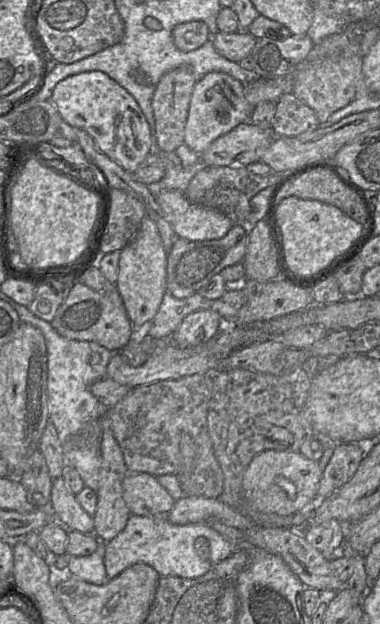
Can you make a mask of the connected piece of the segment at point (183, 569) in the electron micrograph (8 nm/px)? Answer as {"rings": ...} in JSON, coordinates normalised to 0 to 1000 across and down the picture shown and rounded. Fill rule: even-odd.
{"rings":[[[345,824],[337,830],[334,840],[326,845],[326,848],[300,864],[295,864],[284,869],[266,867],[261,870],[255,880],[239,889],[184,891],[184,897],[179,902],[179,920],[184,920],[200,926],[208,926],[213,929],[221,929],[232,934],[242,934],[250,938],[276,938],[284,934],[284,931],[289,928],[303,926],[324,913],[342,909],[345,905],[358,904],[358,902],[382,902],[382,904],[389,904],[397,909],[403,909],[421,923],[466,923],[466,925],[489,926],[489,928],[508,928],[508,926],[518,926],[518,925],[526,925],[526,923],[542,920],[561,907],[566,907],[576,901],[582,901],[589,896],[595,896],[597,893],[603,893],[613,885],[616,885],[613,873],[595,862],[589,862],[576,853],[566,851],[563,848],[558,848],[555,845],[550,845],[545,841],[537,841],[537,840],[461,841],[442,833],[439,824],[408,824],[403,827],[366,827],[366,825]],[[524,861],[539,862],[545,865],[545,869],[537,869],[537,870],[545,870],[545,877],[547,877],[545,894],[534,894],[516,885],[511,872],[513,872],[513,867],[518,865],[518,862],[524,862]]]}

